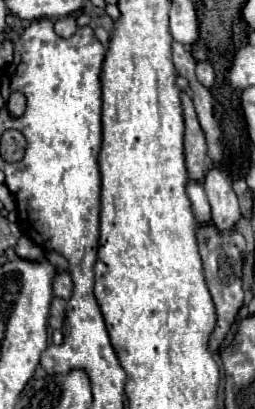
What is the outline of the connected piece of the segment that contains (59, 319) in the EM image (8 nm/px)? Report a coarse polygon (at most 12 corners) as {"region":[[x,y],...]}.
{"region":[[52,300],[48,324],[60,330],[66,300]]}

